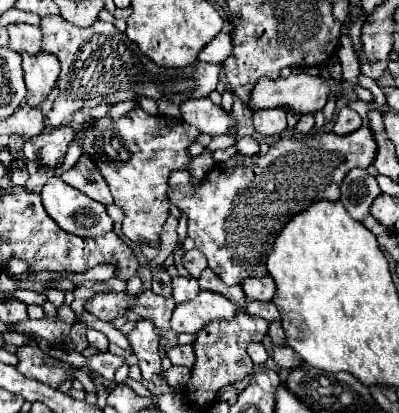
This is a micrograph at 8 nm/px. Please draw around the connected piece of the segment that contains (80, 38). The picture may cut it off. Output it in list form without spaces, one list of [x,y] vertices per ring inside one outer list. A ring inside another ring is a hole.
[[[43,17],[41,19],[43,45],[41,49],[53,53],[61,63],[59,75],[59,97],[55,99],[53,109],[47,113],[51,127],[63,125],[71,115],[83,107],[97,107],[101,103],[119,103],[143,97],[151,99],[169,99],[181,105],[185,99],[209,97],[219,83],[219,73],[223,65],[207,65],[197,61],[195,65],[183,69],[161,69],[151,63],[131,41],[125,39],[113,23],[95,21],[87,29],[79,29],[67,23],[63,17]]]

